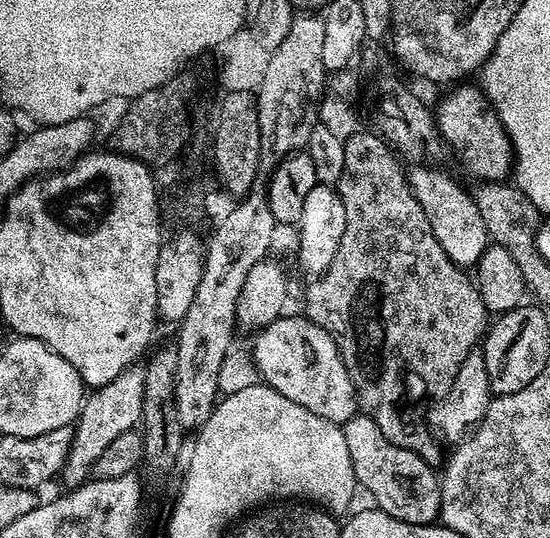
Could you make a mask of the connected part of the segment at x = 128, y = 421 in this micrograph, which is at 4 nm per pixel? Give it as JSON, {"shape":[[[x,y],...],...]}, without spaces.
{"shape":[[[136,364],[130,366],[117,380],[109,380],[109,384],[94,387],[84,397],[83,406],[79,410],[79,416],[74,423],[75,435],[69,448],[69,456],[65,460],[61,471],[64,487],[74,488],[88,481],[91,469],[95,467],[95,461],[121,436],[121,432],[129,432],[136,429],[141,422],[141,404],[145,396],[145,372],[143,366]]]}

